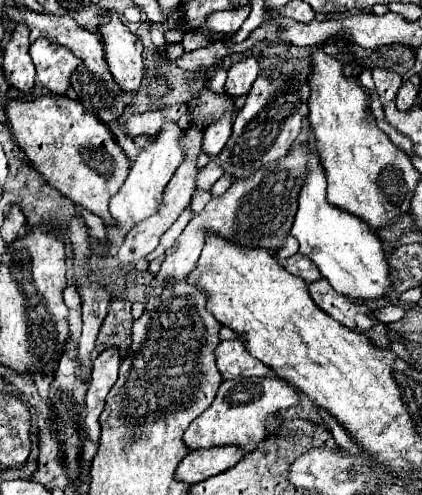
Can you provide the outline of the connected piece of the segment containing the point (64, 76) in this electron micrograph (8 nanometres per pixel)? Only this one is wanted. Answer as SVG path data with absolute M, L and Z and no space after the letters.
M44 37L30 45L30 55L36 67L36 81L50 93L66 93L70 75L80 65L80 59L66 47Z

